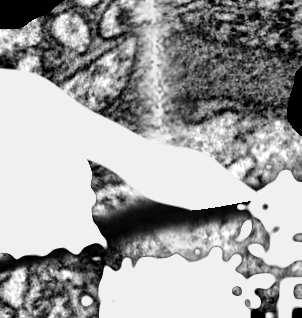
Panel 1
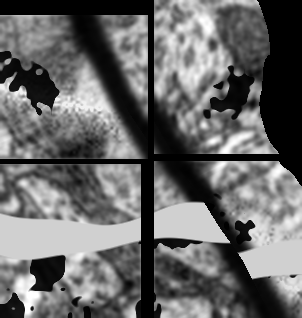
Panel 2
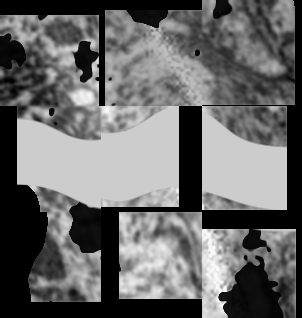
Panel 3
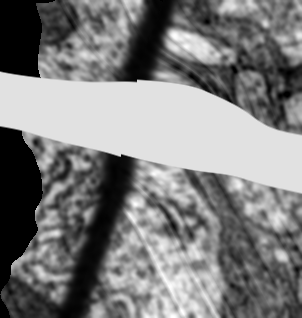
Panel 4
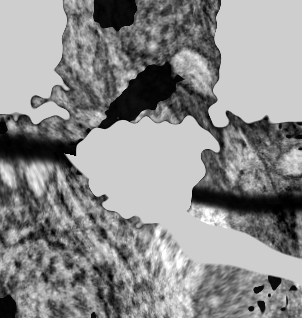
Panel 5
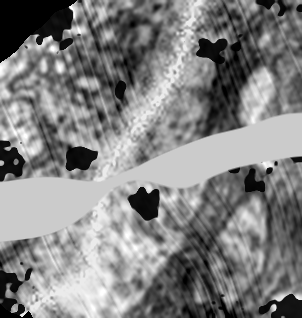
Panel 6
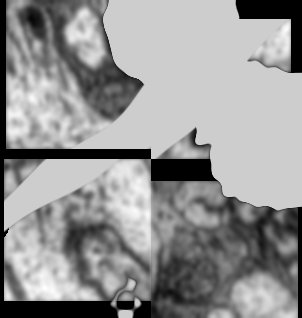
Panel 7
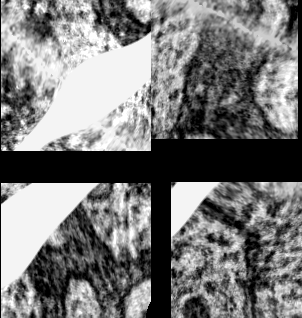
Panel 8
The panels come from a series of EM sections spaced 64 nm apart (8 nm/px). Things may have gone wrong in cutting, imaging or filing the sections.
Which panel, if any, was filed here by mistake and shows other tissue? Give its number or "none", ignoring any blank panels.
7

